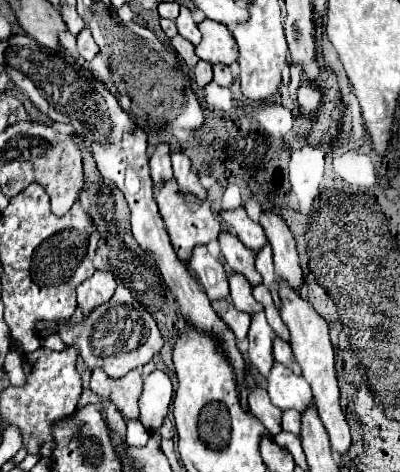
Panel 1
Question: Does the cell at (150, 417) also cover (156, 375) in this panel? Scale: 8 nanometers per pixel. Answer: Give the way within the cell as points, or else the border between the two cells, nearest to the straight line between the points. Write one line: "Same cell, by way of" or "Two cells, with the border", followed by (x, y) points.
Same cell, by way of (154, 396)

